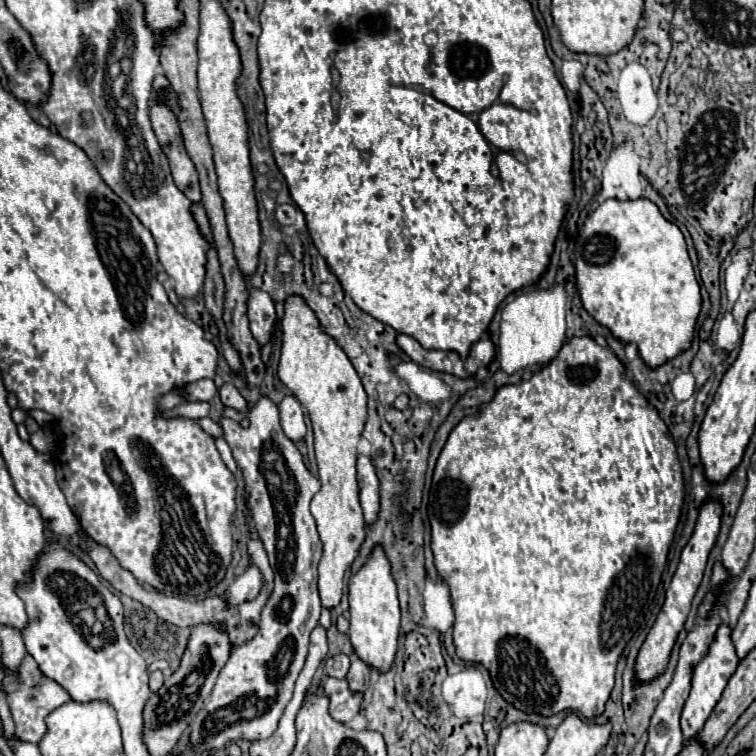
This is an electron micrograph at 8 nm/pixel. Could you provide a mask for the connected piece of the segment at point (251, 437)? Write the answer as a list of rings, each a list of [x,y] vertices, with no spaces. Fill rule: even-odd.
[[[261,398],[247,418],[251,422],[249,428],[241,428],[231,418],[221,418],[219,422],[223,438],[243,470],[253,526],[269,554],[275,586],[261,610],[257,634],[233,648],[209,700],[191,724],[191,748],[195,752],[215,752],[239,738],[249,742],[265,740],[277,730],[281,714],[293,696],[295,680],[305,666],[309,632],[319,624],[321,612],[317,564],[323,548],[309,512],[309,502],[321,484],[305,468],[297,446],[283,434],[279,410],[269,398]]]

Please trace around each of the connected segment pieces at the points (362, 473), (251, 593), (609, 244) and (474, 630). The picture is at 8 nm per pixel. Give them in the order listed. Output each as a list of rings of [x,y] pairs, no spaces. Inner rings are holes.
[[[369,456],[357,458],[357,482],[361,490],[361,506],[365,512],[365,522],[371,524],[377,520],[377,508],[379,508],[379,480],[375,474],[375,466]]]
[[[249,566],[241,576],[235,578],[235,582],[225,592],[225,604],[229,608],[239,606],[241,602],[253,600],[261,590],[261,572],[255,566]]]
[[[605,200],[599,204],[577,238],[573,264],[583,308],[599,324],[607,326],[617,340],[635,344],[639,356],[649,368],[659,368],[691,346],[697,316],[701,312],[699,284],[681,230],[673,222],[665,220],[651,200]]]
[[[587,336],[573,338],[561,348],[559,356],[539,374],[533,374],[531,380],[499,388],[485,410],[475,416],[465,416],[451,430],[437,458],[427,508],[435,568],[451,592],[455,612],[453,642],[457,656],[467,662],[483,664],[491,674],[495,690],[517,710],[541,716],[553,716],[563,710],[581,712],[585,718],[601,716],[615,684],[617,660],[643,622],[645,610],[655,598],[661,582],[667,552],[681,516],[683,496],[683,472],[675,442],[657,410],[639,394],[635,384],[627,378],[625,366],[609,348],[595,344]]]

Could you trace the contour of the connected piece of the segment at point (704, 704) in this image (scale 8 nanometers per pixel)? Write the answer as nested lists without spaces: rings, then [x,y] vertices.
[[[723,622],[717,632],[715,632],[715,638],[713,642],[709,644],[709,650],[707,654],[701,658],[701,662],[695,666],[693,670],[693,680],[691,680],[691,692],[689,692],[689,698],[683,706],[683,714],[681,714],[681,730],[683,730],[683,738],[687,740],[689,736],[697,736],[705,724],[705,720],[709,718],[709,714],[713,712],[717,700],[721,698],[723,694],[723,688],[727,686],[729,678],[733,676],[735,668],[739,664],[739,658],[735,654],[735,646],[731,642],[731,628],[727,622]]]

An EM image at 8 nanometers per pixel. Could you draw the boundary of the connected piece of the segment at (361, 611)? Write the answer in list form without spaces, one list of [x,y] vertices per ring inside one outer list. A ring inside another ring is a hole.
[[[375,546],[367,562],[349,578],[349,608],[351,608],[351,628],[349,638],[355,654],[369,666],[385,672],[393,664],[397,652],[399,636],[399,600],[395,580],[391,576],[391,564],[381,546]]]

